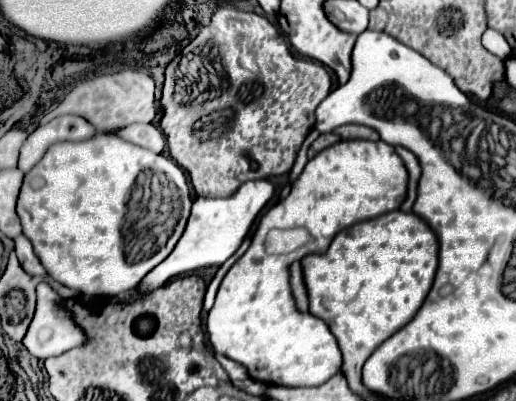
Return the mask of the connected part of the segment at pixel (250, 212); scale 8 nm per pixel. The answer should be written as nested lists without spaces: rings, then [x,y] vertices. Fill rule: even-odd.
[[[246,181],[234,195],[226,199],[196,197],[192,203],[192,213],[190,213],[186,231],[178,241],[178,245],[174,247],[174,251],[170,253],[170,259],[166,259],[166,263],[160,263],[154,271],[150,271],[150,275],[146,275],[146,279],[136,287],[136,293],[138,295],[152,293],[152,289],[166,285],[172,277],[178,277],[202,267],[212,267],[212,265],[220,267],[242,245],[256,215],[268,203],[272,193],[274,193],[274,187],[270,181]]]

